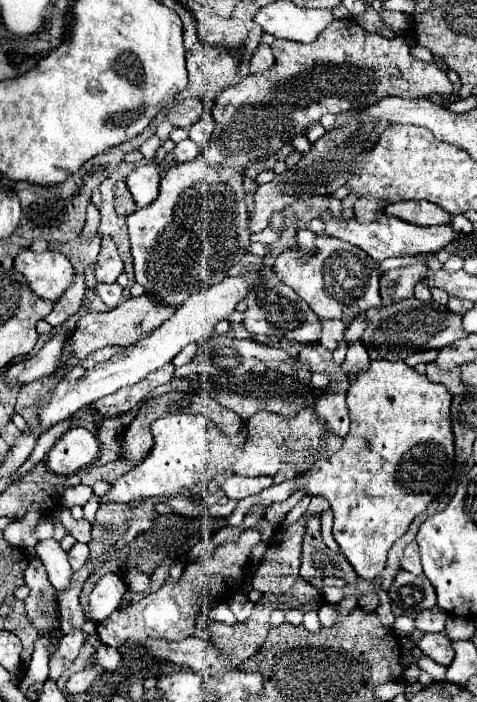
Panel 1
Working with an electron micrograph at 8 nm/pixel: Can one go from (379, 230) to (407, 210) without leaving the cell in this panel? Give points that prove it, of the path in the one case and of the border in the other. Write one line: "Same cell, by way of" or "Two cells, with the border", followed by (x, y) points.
Two cells, with the border (383, 214), (386, 214), (388, 217), (402, 219), (406, 223), (420, 227), (450, 224)

